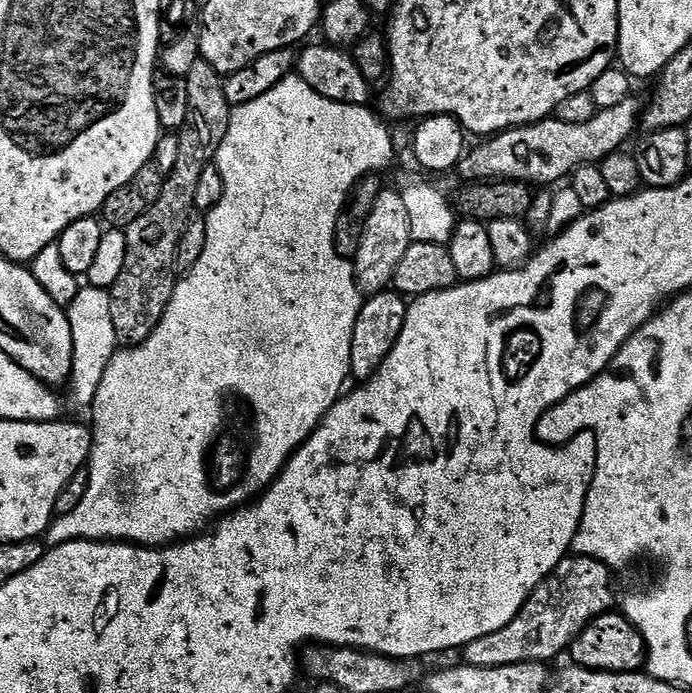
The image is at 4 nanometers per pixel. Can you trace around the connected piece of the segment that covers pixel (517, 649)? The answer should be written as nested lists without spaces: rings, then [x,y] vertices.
[[[543,581],[532,591],[522,610],[505,628],[464,645],[462,660],[463,663],[483,668],[514,666],[527,660],[552,662],[591,623],[590,582],[570,582],[560,586]]]

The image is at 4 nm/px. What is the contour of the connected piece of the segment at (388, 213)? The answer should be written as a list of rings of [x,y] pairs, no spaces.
[[[399,191],[381,192],[378,202],[374,202],[374,210],[366,222],[366,230],[362,234],[362,246],[358,250],[354,267],[356,284],[361,293],[375,294],[383,292],[396,279],[399,263],[406,255],[406,250],[413,244],[410,232],[410,217]]]

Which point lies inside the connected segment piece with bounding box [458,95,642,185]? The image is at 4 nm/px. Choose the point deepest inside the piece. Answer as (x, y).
(546, 151)

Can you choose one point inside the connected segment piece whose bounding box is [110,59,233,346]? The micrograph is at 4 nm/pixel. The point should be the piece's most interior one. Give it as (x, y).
(140, 298)

